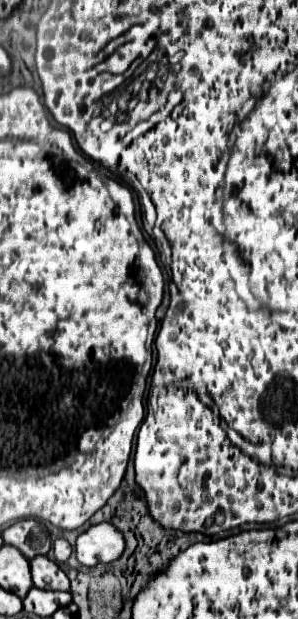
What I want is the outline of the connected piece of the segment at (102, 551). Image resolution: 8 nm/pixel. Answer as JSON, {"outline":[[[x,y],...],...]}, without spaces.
{"outline":[[[111,523],[91,525],[85,533],[77,537],[75,543],[77,561],[87,567],[97,565],[99,561],[111,563],[121,557],[123,549],[125,549],[125,539]]]}

